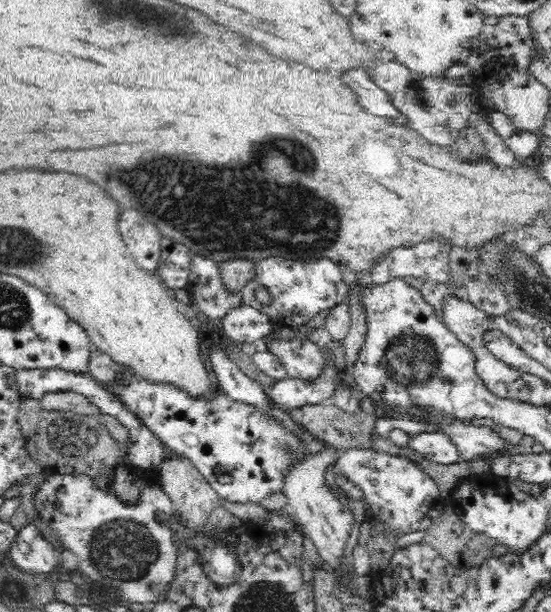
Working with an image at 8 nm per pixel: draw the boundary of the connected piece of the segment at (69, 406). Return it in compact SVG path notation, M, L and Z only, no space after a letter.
M61 391L45 394L40 398L43 410L69 410L88 417L102 416L100 408L84 394L75 391Z

